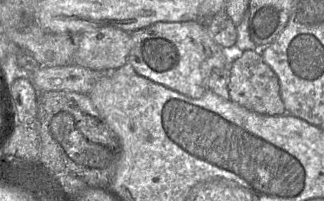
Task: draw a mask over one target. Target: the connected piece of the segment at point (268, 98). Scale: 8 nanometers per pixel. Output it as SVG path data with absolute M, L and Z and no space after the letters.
M260 50L232 53L228 89L229 99L247 110L268 116L286 114L286 108L280 94L278 77L264 62Z

